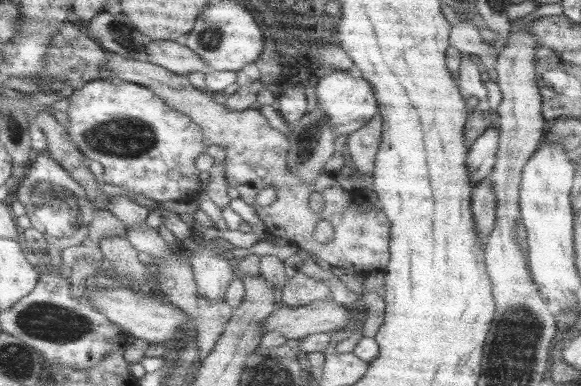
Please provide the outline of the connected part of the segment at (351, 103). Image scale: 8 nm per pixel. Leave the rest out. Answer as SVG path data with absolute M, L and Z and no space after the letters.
M333 71L321 79L313 80L313 83L318 107L323 108L325 118L331 124L336 138L355 133L378 114L379 105L373 95L373 88L355 71Z

